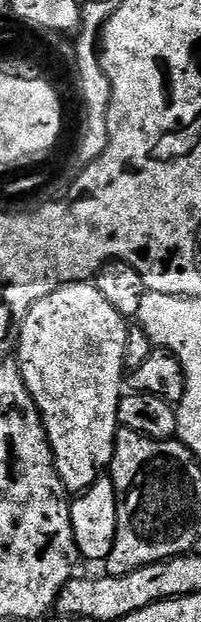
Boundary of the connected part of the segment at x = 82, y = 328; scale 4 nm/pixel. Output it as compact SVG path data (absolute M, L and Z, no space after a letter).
M90 281L70 282L68 286L59 286L53 292L49 292L49 296L37 300L37 304L33 304L33 308L29 308L29 312L23 317L23 321L17 327L17 354L19 350L17 361L19 371L29 388L29 392L33 396L33 400L37 404L40 414L43 416L43 427L47 430L47 443L51 445L51 451L55 457L55 467L61 476L63 487L75 496L82 494L84 490L91 487L98 478L104 477L108 473L113 460L115 434L121 428L119 424L119 399L125 390L123 361L125 360L125 342L128 327L128 323L117 312L117 308L113 308L113 304L109 304L109 300L105 300L105 296L101 296L99 289Z

